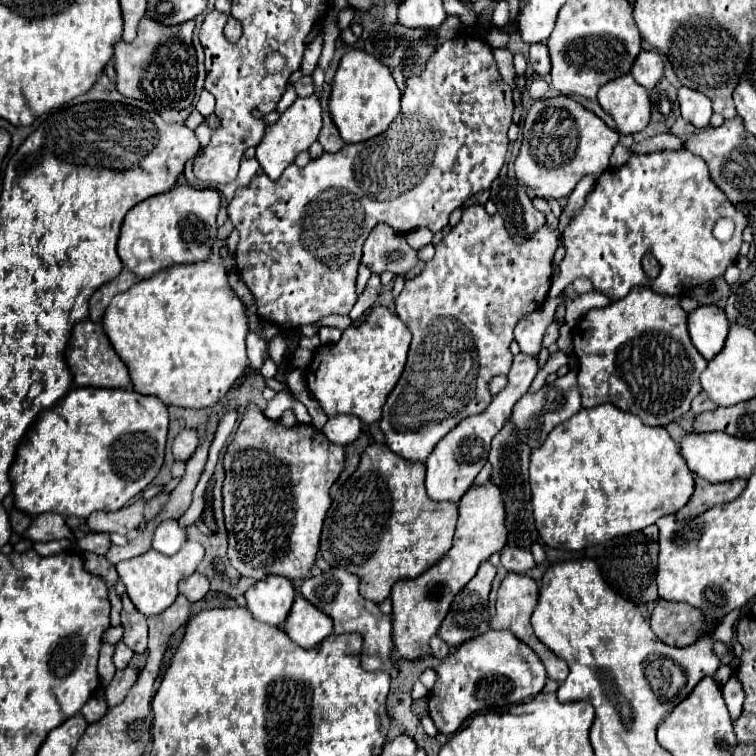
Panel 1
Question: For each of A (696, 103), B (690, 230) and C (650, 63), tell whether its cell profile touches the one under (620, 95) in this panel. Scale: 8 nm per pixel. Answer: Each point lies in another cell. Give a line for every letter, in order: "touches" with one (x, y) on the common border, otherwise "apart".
A: apart
B: apart
C: touches (637, 82)

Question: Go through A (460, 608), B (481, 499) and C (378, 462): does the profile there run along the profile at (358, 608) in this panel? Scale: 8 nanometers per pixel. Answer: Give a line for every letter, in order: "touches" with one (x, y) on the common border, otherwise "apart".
A: apart
B: touches (392, 636)
C: touches (358, 585)

